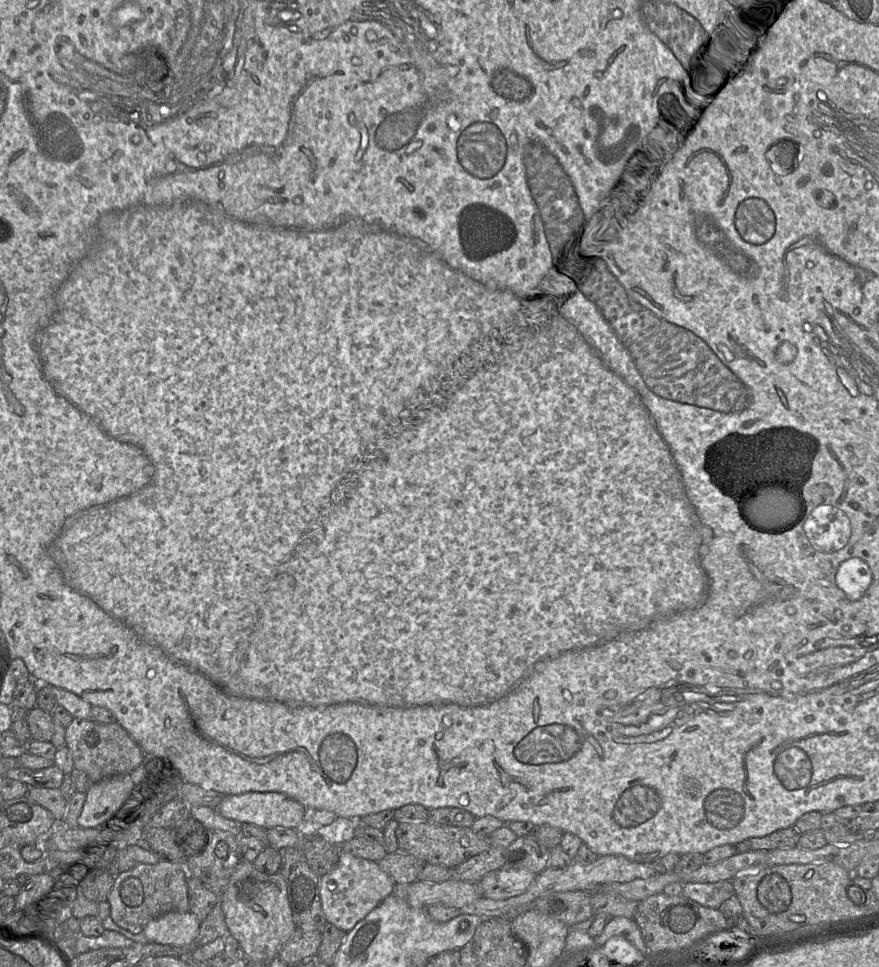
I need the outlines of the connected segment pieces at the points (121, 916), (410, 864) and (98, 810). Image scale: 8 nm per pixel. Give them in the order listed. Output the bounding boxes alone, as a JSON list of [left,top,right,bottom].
[[109,860,190,934],[377,852,426,886],[78,775,132,828]]

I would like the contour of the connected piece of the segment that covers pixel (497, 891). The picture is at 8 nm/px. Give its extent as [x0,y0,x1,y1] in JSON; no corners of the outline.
[477,869,535,900]

